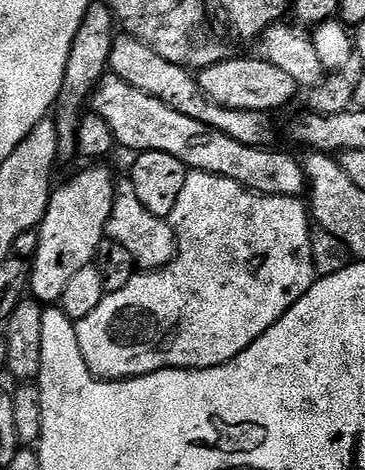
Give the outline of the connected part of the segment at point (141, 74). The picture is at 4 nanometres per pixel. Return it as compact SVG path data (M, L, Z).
M120 34L112 41L110 62L111 75L122 78L130 86L158 98L170 110L178 110L178 114L186 114L186 118L194 118L194 122L202 122L202 126L210 126L218 130L218 134L226 134L226 138L234 138L234 142L242 142L251 148L259 148L268 136L269 117L263 112L250 110L230 110L226 106L211 104L202 94L197 77L183 64L166 62L162 54L158 54L141 40L130 35Z

